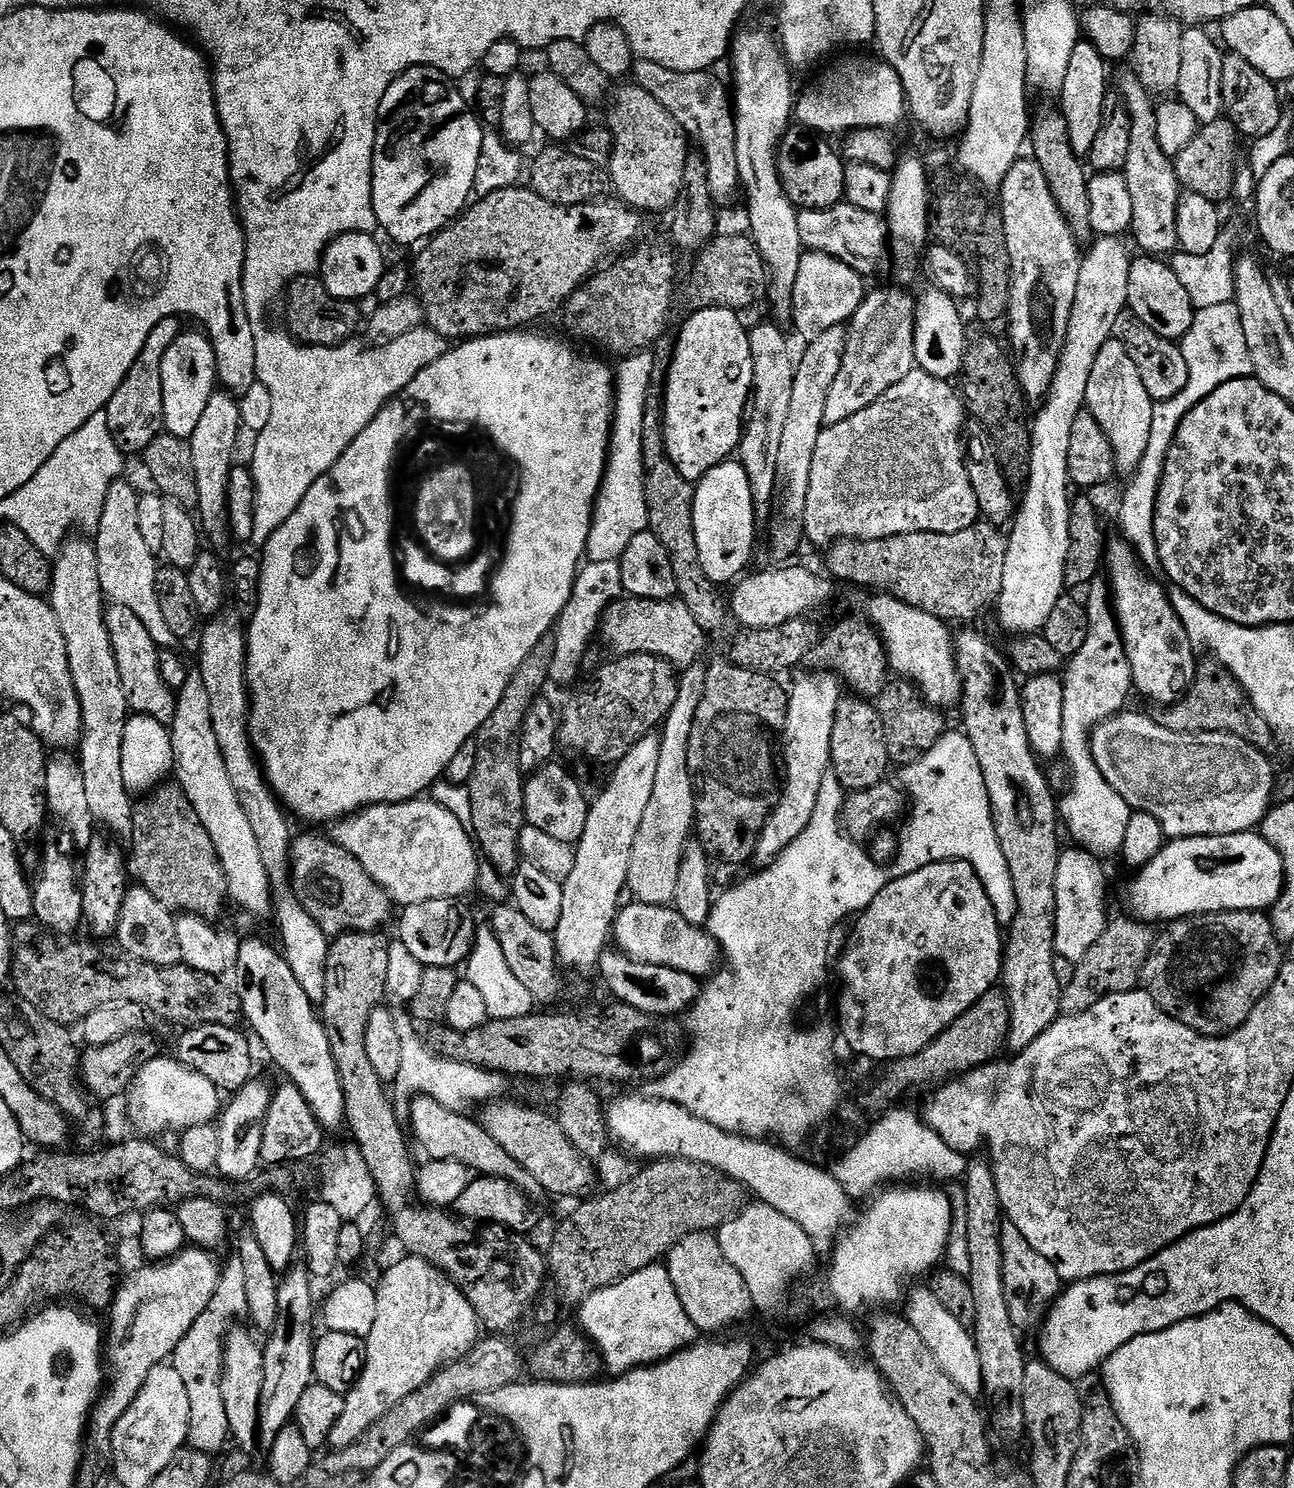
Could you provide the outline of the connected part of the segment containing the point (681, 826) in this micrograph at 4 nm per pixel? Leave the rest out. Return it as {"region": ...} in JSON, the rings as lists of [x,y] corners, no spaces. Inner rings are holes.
{"region":[[[704,670],[683,673],[679,677],[677,701],[662,723],[658,775],[654,778],[654,790],[650,793],[646,814],[642,814],[642,826],[638,826],[638,838],[634,838],[634,850],[630,850],[626,888],[641,904],[668,906],[675,898],[684,848],[694,832],[696,791],[692,789],[692,775],[688,769],[688,743],[698,714],[698,702],[702,702],[702,694],[706,692],[707,677]]]}

